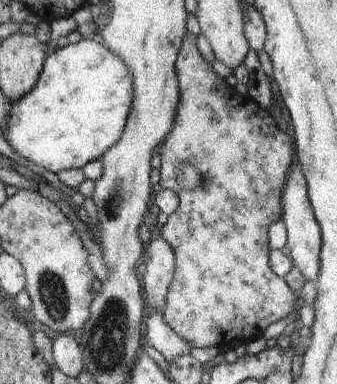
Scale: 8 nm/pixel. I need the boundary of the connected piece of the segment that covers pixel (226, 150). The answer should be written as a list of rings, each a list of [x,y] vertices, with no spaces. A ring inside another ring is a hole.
[[[186,32],[184,39],[182,40],[177,60],[175,63],[176,75],[179,85],[179,100],[177,101],[176,111],[173,115],[172,129],[169,129],[168,135],[164,137],[159,146],[158,152],[160,153],[161,165],[160,181],[159,184],[163,190],[174,191],[178,197],[180,197],[180,205],[176,208],[174,213],[171,213],[167,217],[167,221],[162,227],[158,227],[157,234],[163,238],[168,245],[171,245],[174,255],[176,255],[176,273],[173,275],[168,295],[166,296],[165,308],[163,311],[163,320],[174,330],[174,333],[183,337],[186,341],[189,341],[193,347],[231,347],[236,343],[247,343],[248,341],[262,336],[266,328],[274,322],[288,317],[288,314],[294,309],[296,292],[293,292],[284,279],[280,279],[270,267],[269,264],[269,246],[268,228],[271,223],[277,222],[281,219],[283,212],[283,189],[285,188],[285,181],[290,169],[290,163],[292,163],[292,139],[282,133],[272,115],[260,107],[258,103],[254,103],[254,100],[249,96],[242,96],[233,86],[233,81],[220,78],[212,70],[212,66],[208,63],[200,52],[196,48],[196,38],[192,32]],[[180,163],[192,163],[200,169],[200,175],[202,175],[202,185],[196,189],[196,191],[184,191],[178,181],[176,181],[176,167]],[[232,201],[238,201],[236,203],[236,209],[232,209]]]

